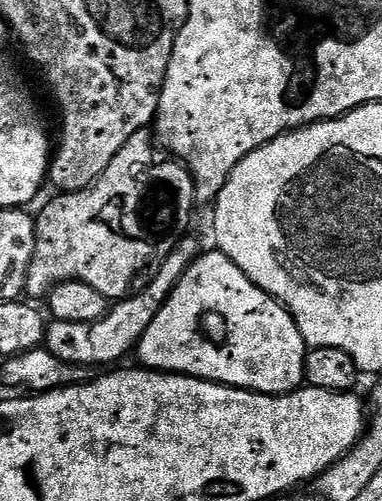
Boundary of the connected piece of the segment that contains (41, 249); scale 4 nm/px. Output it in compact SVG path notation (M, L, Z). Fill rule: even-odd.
M150 132L133 135L133 139L129 139L129 143L125 143L117 155L113 155L113 163L105 167L95 184L76 193L55 195L37 213L35 246L27 272L26 296L31 299L46 298L55 286L66 281L89 283L89 287L101 291L101 295L108 299L122 299L143 292L158 278L159 268L188 232L187 224L191 221L195 205L197 198L191 170L182 161L160 152Z

